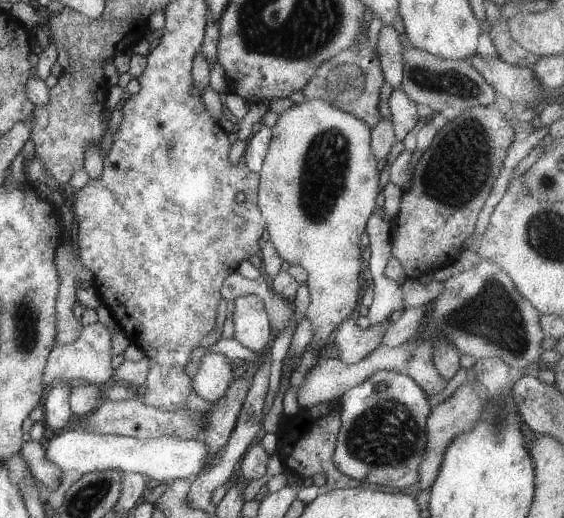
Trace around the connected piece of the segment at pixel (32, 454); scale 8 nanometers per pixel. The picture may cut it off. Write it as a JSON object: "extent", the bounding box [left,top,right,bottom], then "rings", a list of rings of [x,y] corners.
{"extent":[19,440,62,491],"rings":[[[30,440],[22,444],[19,448],[19,454],[25,461],[33,479],[53,491],[60,484],[62,472],[55,464],[47,461],[44,447],[43,440]]]}

